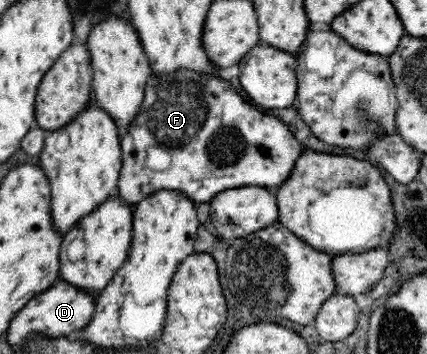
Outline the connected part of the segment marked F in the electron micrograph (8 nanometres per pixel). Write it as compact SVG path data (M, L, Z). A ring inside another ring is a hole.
M175 71L165 77L150 75L145 85L145 96L135 121L121 137L122 168L118 181L118 196L128 204L163 189L179 191L197 204L210 202L226 189L259 185L279 187L291 175L295 161L303 153L295 135L278 117L265 114L258 106L245 103L243 97L223 79L211 79L196 71ZM151 146L165 146L171 152L171 165L163 171L147 167L146 151Z

